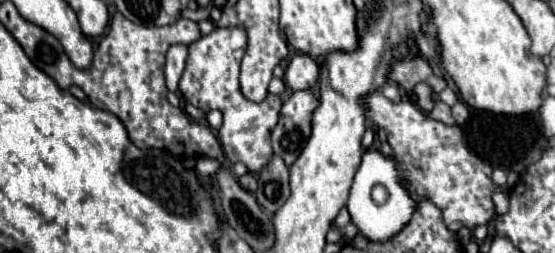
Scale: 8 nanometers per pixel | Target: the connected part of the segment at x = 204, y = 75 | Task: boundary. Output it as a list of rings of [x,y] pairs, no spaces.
[[[215,28],[211,34],[201,36],[197,42],[189,44],[187,66],[179,80],[179,90],[183,98],[197,104],[201,110],[217,108],[223,114],[223,126],[219,130],[219,140],[229,162],[243,162],[249,172],[259,172],[271,158],[271,130],[279,116],[279,96],[267,94],[261,104],[249,102],[239,88],[239,64],[245,54],[247,36],[241,28]]]

